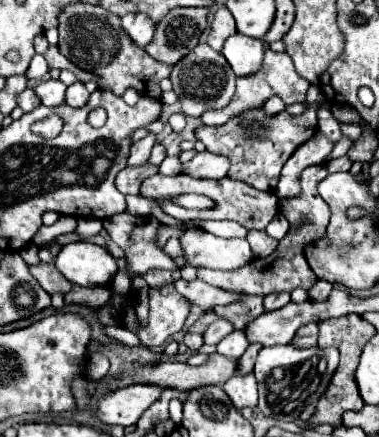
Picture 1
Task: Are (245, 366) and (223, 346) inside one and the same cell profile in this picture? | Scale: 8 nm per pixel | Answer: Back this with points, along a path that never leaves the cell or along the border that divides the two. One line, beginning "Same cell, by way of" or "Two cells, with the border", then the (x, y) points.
Two cells, with the border (238, 360), (240, 359), (240, 357), (242, 357), (242, 355), (244, 355), (246, 349), (250, 346), (250, 343)

